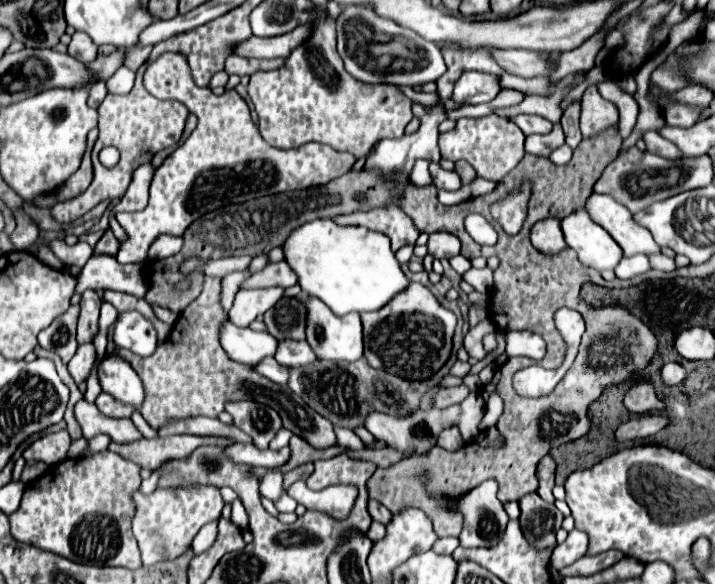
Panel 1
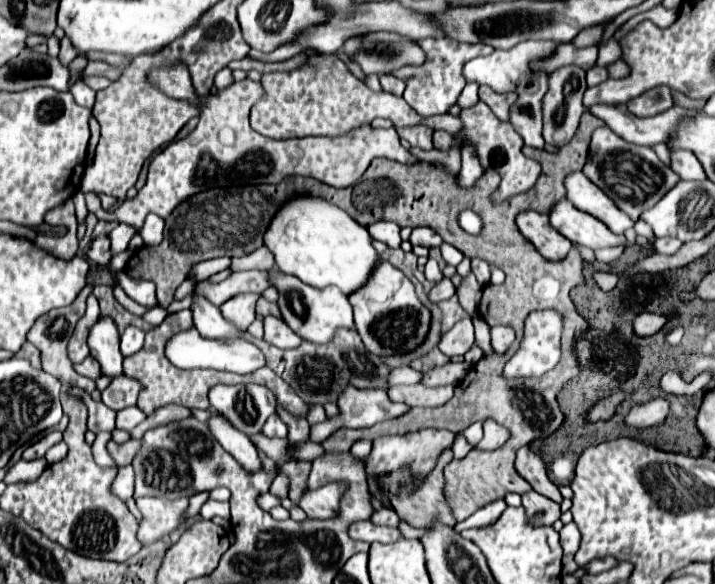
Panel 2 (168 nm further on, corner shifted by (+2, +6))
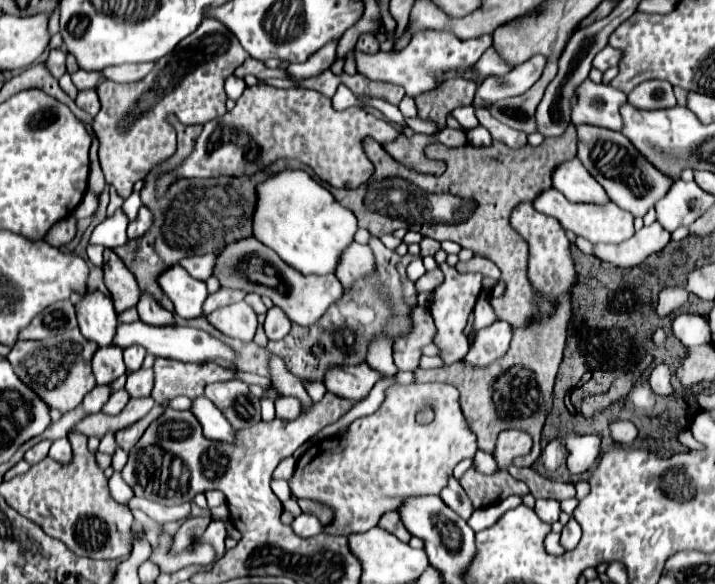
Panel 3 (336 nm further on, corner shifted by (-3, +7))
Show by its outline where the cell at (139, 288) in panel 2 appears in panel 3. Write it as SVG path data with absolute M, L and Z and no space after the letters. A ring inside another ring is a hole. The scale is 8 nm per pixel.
M143 297L137 303L137 311L139 311L139 319L147 325L155 325L155 327L163 327L163 325L175 325L173 313L163 309L157 301L151 301L151 297Z

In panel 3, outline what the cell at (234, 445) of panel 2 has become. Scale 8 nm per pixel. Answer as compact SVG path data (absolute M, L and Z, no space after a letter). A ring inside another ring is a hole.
M195 397L189 411L199 419L207 437L215 441L233 441L235 429L227 425L227 419L223 417L223 413L219 413L219 409L215 409L215 405L211 405L211 401L207 401L205 397Z

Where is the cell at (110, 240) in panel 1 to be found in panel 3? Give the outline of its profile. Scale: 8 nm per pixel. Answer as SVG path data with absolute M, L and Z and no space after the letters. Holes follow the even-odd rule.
M103 251L103 281L111 293L113 307L117 313L135 307L139 301L139 287L131 271L123 265L123 261L111 251Z

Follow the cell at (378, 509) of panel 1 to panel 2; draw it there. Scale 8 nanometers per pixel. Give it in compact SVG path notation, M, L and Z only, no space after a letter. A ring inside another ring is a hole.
M376 508L370 516L370 520L374 524L380 524L380 526L398 526L398 514L394 510L386 510L386 508Z

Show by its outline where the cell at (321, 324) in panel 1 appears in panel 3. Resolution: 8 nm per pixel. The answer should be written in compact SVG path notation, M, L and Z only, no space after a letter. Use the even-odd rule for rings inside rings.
M255 237L237 239L225 245L217 255L213 277L217 277L221 287L267 295L277 307L287 313L291 321L299 325L313 325L313 321L319 321L319 317L327 311L327 305L331 305L331 301L337 301L343 293L343 287L335 275L301 275Z

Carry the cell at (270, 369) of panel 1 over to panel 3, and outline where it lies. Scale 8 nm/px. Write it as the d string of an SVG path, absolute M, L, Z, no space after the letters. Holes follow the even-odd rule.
M141 321L119 323L117 331L115 331L113 345L121 347L121 349L127 349L131 345L141 345L149 355L179 359L179 361L187 361L187 363L205 363L207 359L215 359L215 357L223 357L223 359L233 363L237 357L231 347L227 347L225 343L207 335L205 331L199 331L193 327L181 327L181 325L177 325L177 327L151 327L151 325L145 325Z

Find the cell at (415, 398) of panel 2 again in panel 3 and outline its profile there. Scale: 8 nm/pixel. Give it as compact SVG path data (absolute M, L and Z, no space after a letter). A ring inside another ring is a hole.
M411 383L411 385L391 385L385 393L381 407L367 417L355 419L345 435L327 437L315 441L303 457L297 461L297 467L289 479L291 493L295 497L305 497L327 505L333 511L333 519L325 525L327 535L351 535L363 533L377 525L379 517L387 511L395 511L403 497L411 495L439 495L441 489L449 483L453 469L459 461L471 459L477 451L477 437L469 429L461 407L459 391L449 383ZM423 405L435 409L435 421L429 425L413 423L413 417Z

